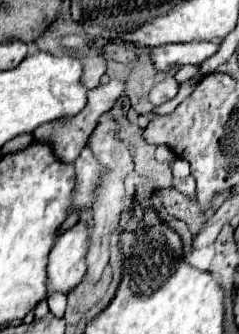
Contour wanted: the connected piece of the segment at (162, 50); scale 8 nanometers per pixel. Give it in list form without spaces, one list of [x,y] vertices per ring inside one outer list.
[[[188,42],[188,44],[164,44],[152,48],[150,54],[156,64],[156,70],[170,70],[174,66],[202,64],[218,50],[220,50],[218,42]]]

